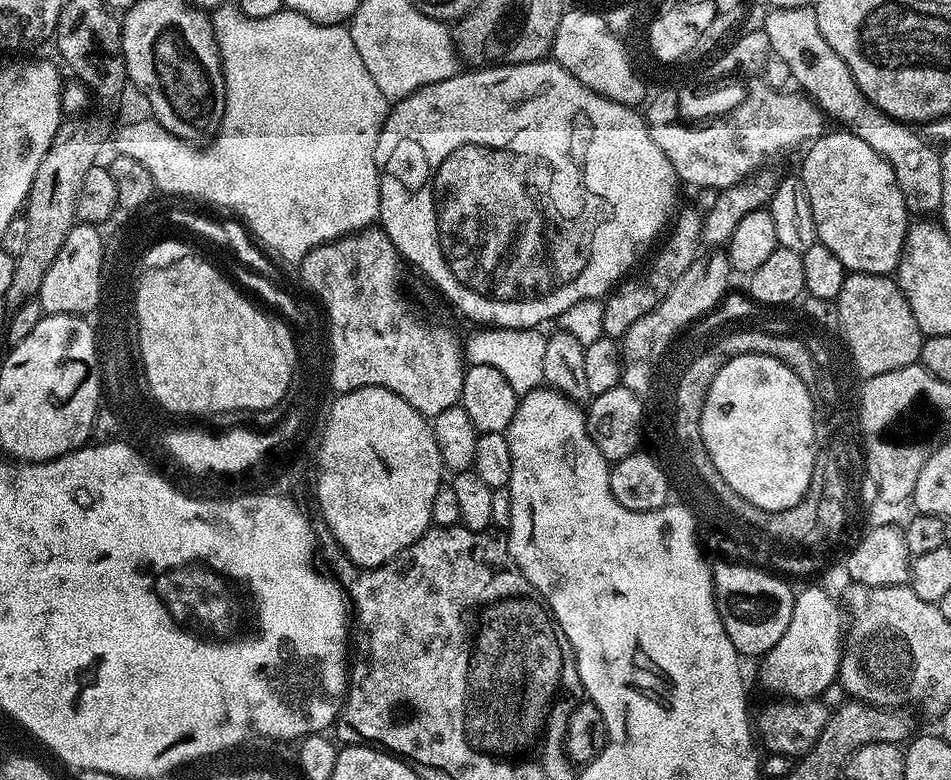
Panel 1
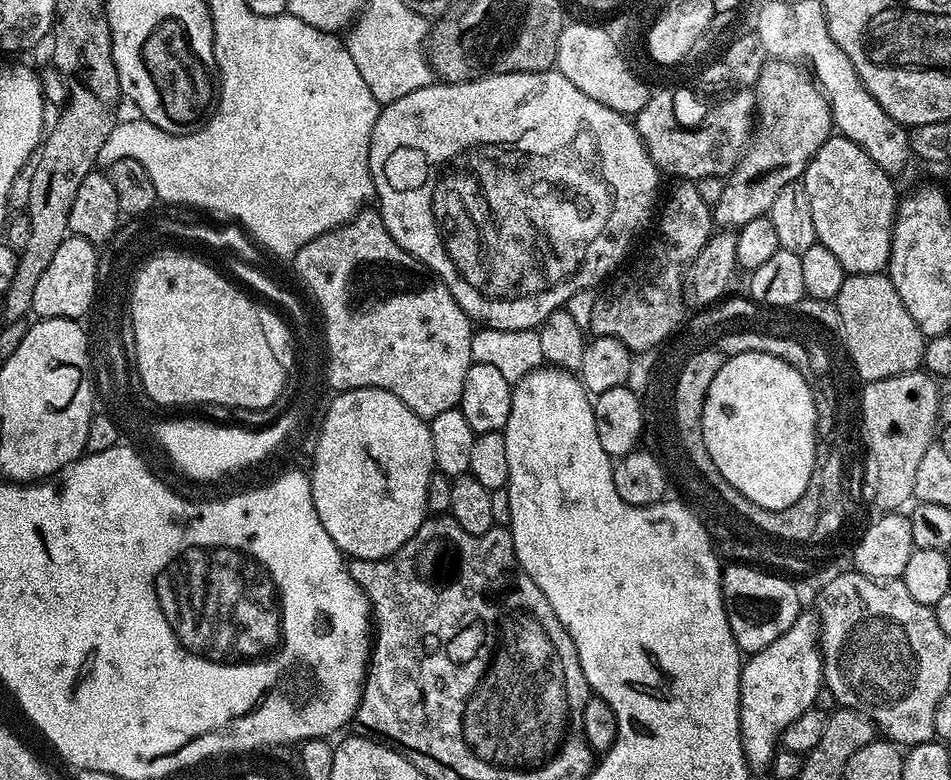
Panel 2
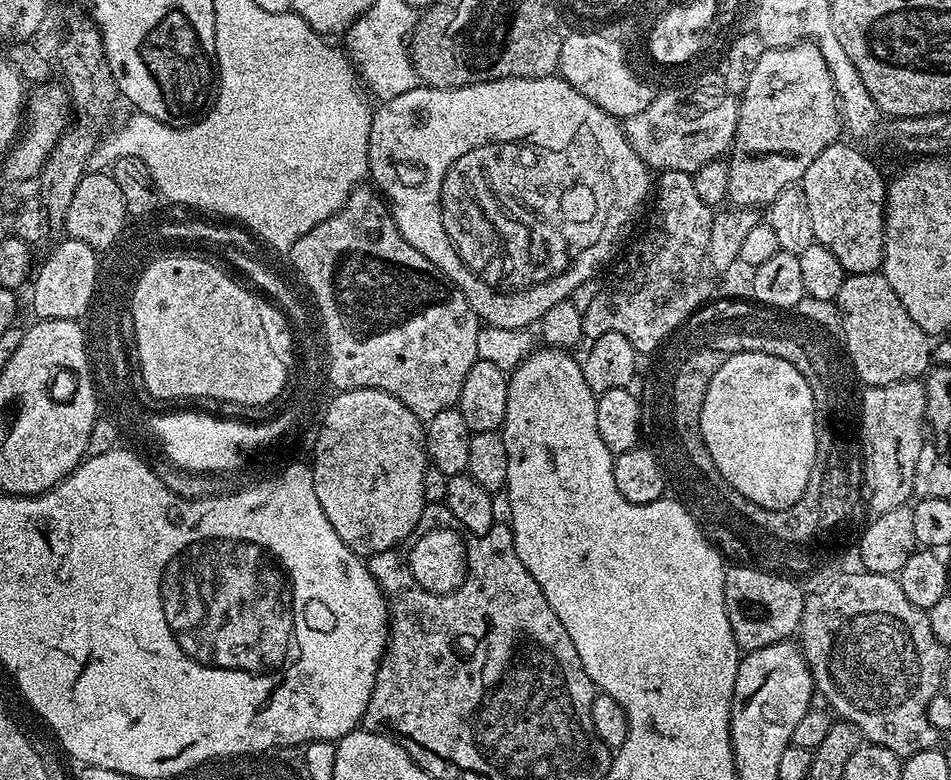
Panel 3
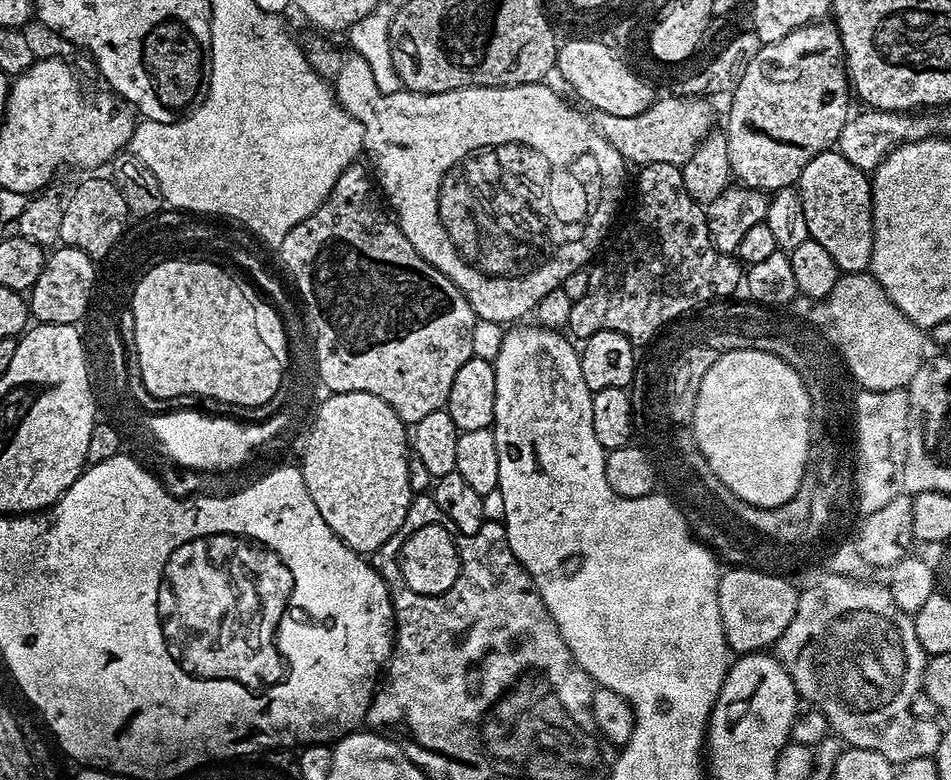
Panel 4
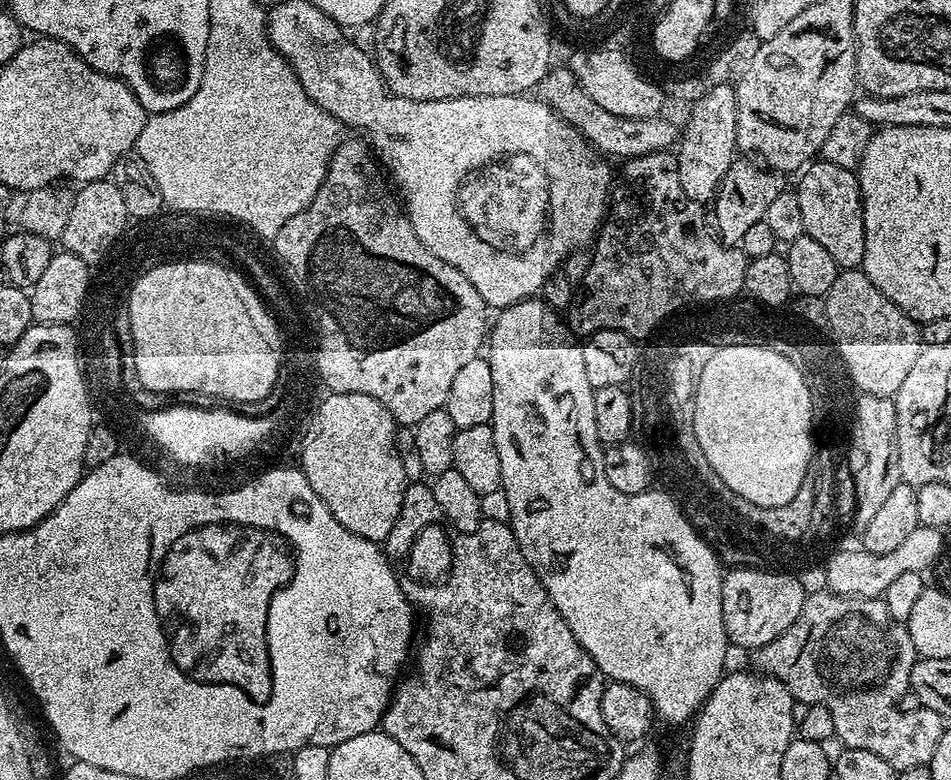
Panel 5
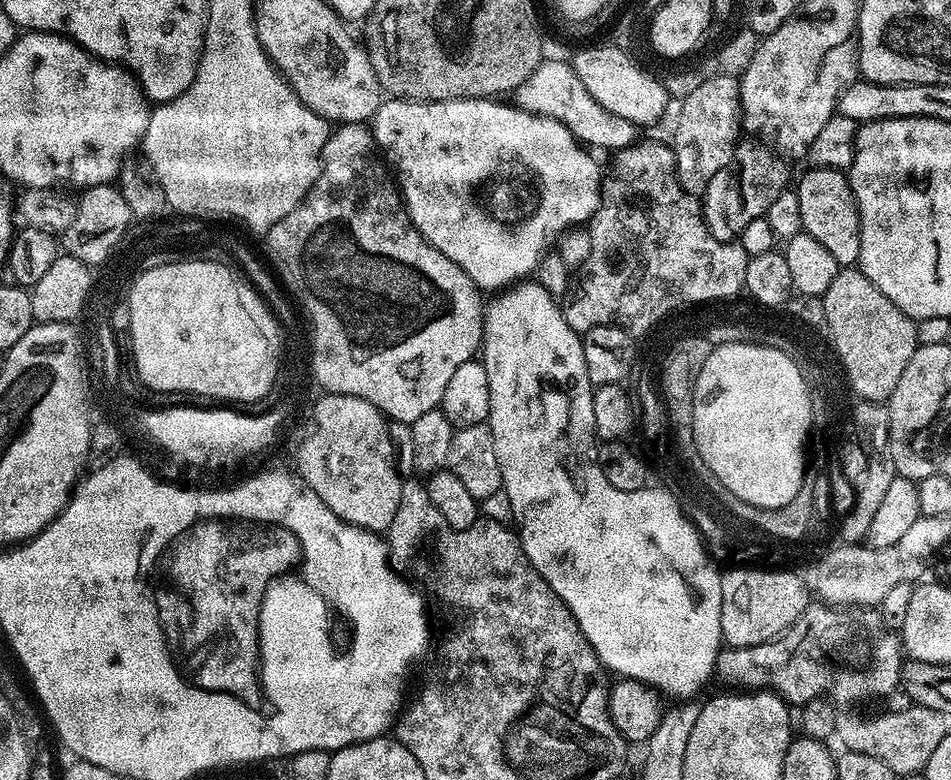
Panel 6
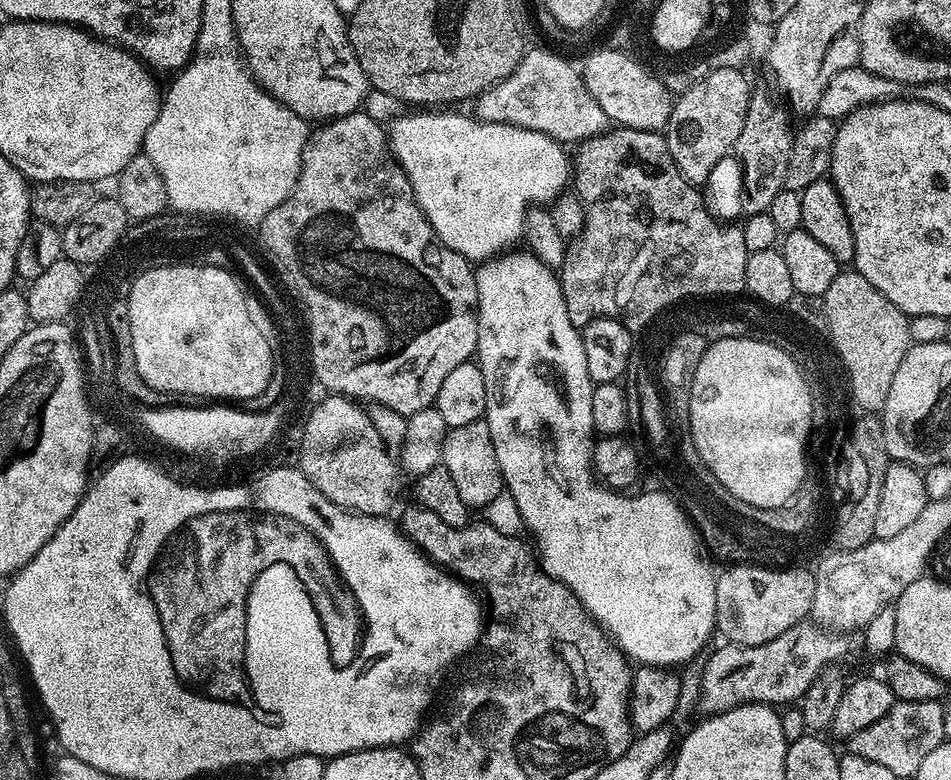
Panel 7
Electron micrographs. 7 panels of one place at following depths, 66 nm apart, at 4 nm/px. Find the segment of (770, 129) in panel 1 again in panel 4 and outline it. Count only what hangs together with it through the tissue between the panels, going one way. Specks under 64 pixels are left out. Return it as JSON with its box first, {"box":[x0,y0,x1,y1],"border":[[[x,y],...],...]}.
{"box":[594,94,713,166],"border":[[[665,94],[664,97],[653,99],[649,108],[642,114],[634,114],[630,118],[622,118],[618,114],[599,113],[594,123],[600,133],[622,154],[629,165],[643,166],[654,162],[670,162],[684,165],[694,154],[694,150],[713,131],[712,112],[708,109],[707,99],[685,98]]]}

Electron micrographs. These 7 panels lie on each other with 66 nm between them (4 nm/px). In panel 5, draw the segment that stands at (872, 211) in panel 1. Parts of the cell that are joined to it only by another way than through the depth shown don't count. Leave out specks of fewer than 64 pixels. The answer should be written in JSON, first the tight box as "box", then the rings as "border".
{"box":[795,159,866,269],"border":[[[824,159],[809,163],[799,173],[800,185],[795,185],[802,209],[804,235],[814,238],[834,258],[837,269],[859,269],[864,263],[866,226],[864,207],[857,173],[850,168],[834,166]]]}

